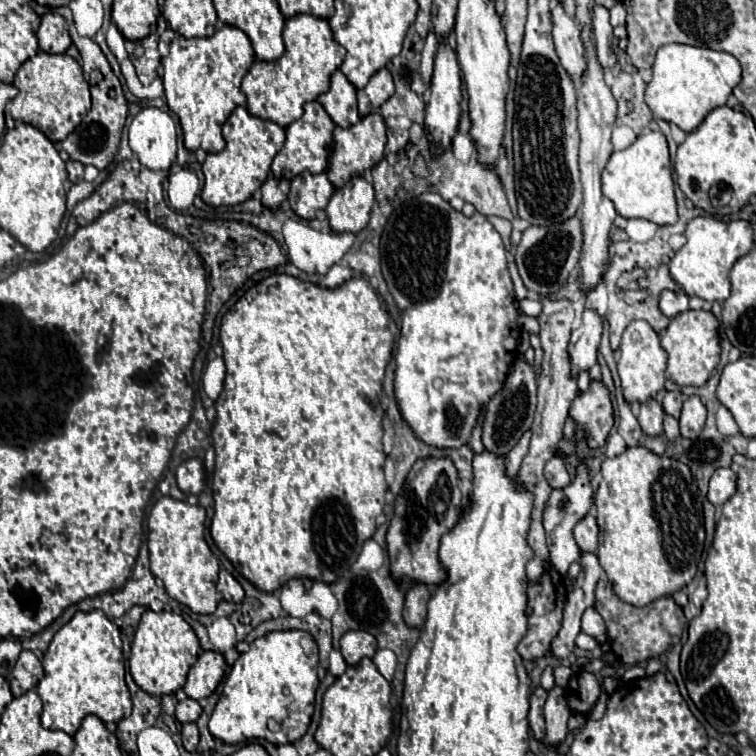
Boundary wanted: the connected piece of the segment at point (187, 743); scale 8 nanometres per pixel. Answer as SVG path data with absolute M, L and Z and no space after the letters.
M184 724L182 726L182 744L188 752L194 752L198 746L198 726L196 724Z

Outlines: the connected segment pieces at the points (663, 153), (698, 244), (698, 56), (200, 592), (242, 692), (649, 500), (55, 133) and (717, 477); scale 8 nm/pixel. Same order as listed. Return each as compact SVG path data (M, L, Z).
M644 132L632 146L614 152L606 164L606 170L602 172L602 192L614 202L616 212L624 218L644 218L654 224L674 224L678 214L666 136L662 132Z
M698 216L688 222L686 240L688 242L670 260L670 276L680 284L680 288L688 296L698 296L702 300L722 304L730 296L728 274L734 262L746 256L754 246L750 224L744 220L722 222L712 216Z
M688 44L662 46L652 72L654 76L646 88L648 108L654 116L676 124L684 132L694 132L714 108L724 106L742 80L740 62L732 54Z
M162 496L150 510L147 519L147 546L150 550L150 572L164 582L166 592L186 604L192 612L212 614L218 604L218 558L212 554L204 540L206 510L198 504L192 506L186 500L174 500Z
M274 630L256 638L248 652L240 654L236 664L232 666L230 676L224 682L222 698L210 716L210 732L212 736L224 740L226 744L238 744L246 740L264 738L272 744L290 744L304 736L310 726L310 718L314 714L314 694L318 688L318 650L312 654L304 654L300 646L300 638L304 632L300 630Z
M644 446L626 448L622 454L602 462L602 482L594 494L594 506L600 528L596 556L620 600L632 606L646 606L656 598L674 594L694 578L704 550L706 532L702 498L696 480L684 462L658 456Z
M38 52L26 60L12 82L20 92L8 102L6 109L14 120L42 130L52 142L64 140L90 110L90 86L84 78L82 66L68 54L46 54Z
M718 468L710 478L708 500L714 506L722 506L736 492L736 472L732 468Z

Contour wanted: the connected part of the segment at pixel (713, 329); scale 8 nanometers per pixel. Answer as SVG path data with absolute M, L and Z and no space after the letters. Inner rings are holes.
M686 310L670 320L662 336L662 348L668 352L668 378L678 386L704 386L720 362L718 320L706 310Z

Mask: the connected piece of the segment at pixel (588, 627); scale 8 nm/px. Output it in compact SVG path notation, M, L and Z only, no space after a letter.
M588 608L582 616L582 632L588 634L588 636L594 636L600 644L604 644L608 638L606 638L606 626L602 622L602 616L594 610L594 608Z

